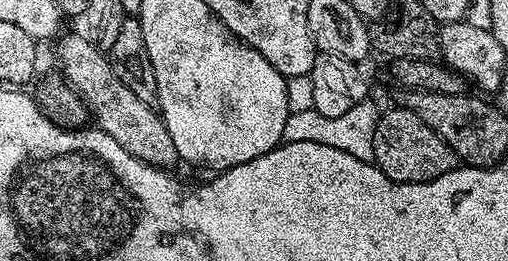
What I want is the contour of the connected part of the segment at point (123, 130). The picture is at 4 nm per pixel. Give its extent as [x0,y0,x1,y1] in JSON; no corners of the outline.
[54,31,179,167]

